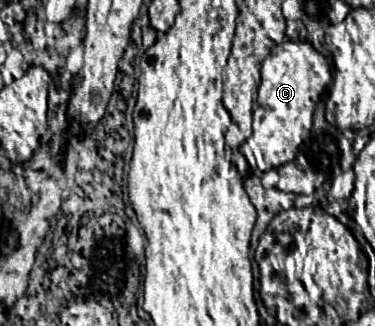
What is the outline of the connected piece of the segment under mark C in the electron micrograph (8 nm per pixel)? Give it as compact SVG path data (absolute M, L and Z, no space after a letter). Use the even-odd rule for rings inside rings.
M284 41L276 45L264 59L262 83L258 87L258 99L254 105L252 137L256 137L268 169L278 169L280 165L294 161L298 147L312 127L312 115L320 93L328 87L330 81L332 73L326 59L308 41Z

